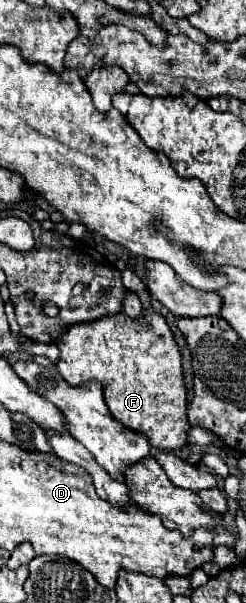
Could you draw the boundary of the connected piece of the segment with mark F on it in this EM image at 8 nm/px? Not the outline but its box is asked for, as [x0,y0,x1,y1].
[57,309,187,451]

